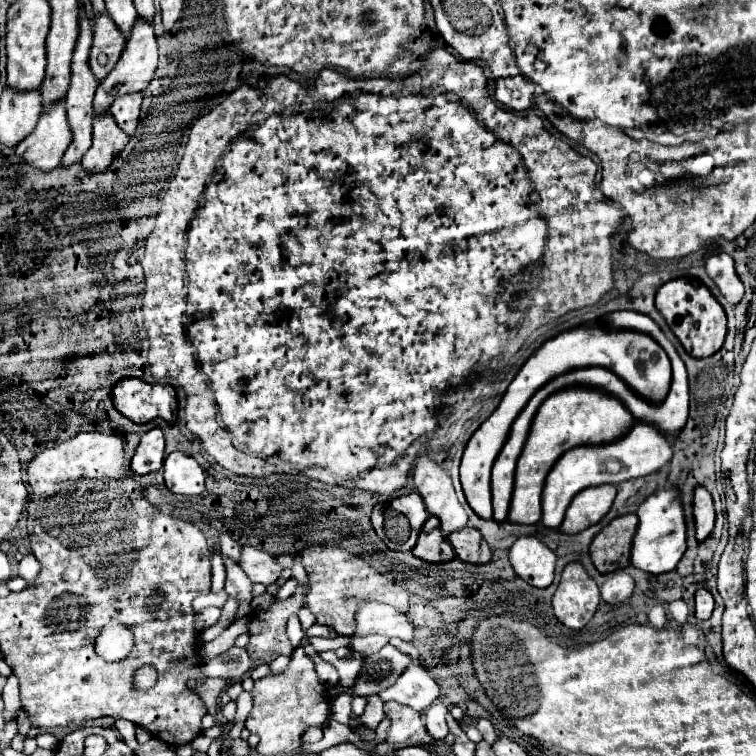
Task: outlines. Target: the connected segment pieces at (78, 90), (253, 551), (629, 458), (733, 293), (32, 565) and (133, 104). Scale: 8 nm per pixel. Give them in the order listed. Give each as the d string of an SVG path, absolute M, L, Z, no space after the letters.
M80 6L80 34L78 34L78 42L76 42L76 48L72 54L72 78L70 78L70 86L66 92L66 112L68 112L66 116L70 122L70 130L74 134L74 142L68 146L68 150L62 158L62 164L80 162L82 154L86 154L86 150L90 148L90 142L92 142L92 118L94 118L92 100L94 100L94 94L98 88L98 78L94 76L94 72L90 70L90 64L88 64L90 48L92 48L92 20L88 20L84 6Z
M242 546L242 556L238 564L252 582L260 582L264 586L274 584L278 574L282 572L282 566L278 566L268 552L254 546Z
M634 420L630 430L626 430L626 434L622 434L612 442L576 446L564 452L546 478L542 494L542 524L558 528L564 520L566 506L580 490L600 484L620 484L622 480L632 480L652 474L660 470L666 462L670 462L670 458L672 458L672 446L668 436L656 424L648 424L642 420Z
M726 252L712 254L706 260L706 272L716 282L720 292L730 304L738 304L744 296L744 284L734 270L734 258Z
M28 554L18 562L18 576L22 576L26 582L32 582L40 574L40 562Z
M134 92L134 94L124 94L124 96L118 96L112 106L110 106L110 112L114 116L114 120L118 122L118 126L128 134L132 136L136 126L138 126L138 116L140 116L140 104L142 104L142 94L140 92Z

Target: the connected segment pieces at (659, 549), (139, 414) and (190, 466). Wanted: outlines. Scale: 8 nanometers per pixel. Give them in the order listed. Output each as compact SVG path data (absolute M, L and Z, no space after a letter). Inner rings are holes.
M678 488L656 490L650 498L640 502L636 514L640 524L632 542L632 560L630 560L632 566L650 574L664 574L674 570L686 552L686 518L680 500L680 490Z
M124 378L112 390L114 406L132 422L146 424L154 418L176 422L178 398L172 386L148 384L140 378Z
M172 452L166 456L164 480L166 480L166 486L176 494L204 492L204 470L192 456L184 452Z

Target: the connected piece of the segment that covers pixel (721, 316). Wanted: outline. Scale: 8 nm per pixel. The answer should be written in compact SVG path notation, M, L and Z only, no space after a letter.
M676 278L658 288L656 306L660 314L666 318L670 330L682 342L688 354L696 358L704 358L720 350L726 336L726 312L712 296L712 292L698 278Z

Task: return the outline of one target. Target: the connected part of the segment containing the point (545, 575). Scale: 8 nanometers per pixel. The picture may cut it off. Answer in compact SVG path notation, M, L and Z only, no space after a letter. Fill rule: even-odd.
M520 536L510 548L514 572L536 588L546 588L554 580L556 554L534 536Z

